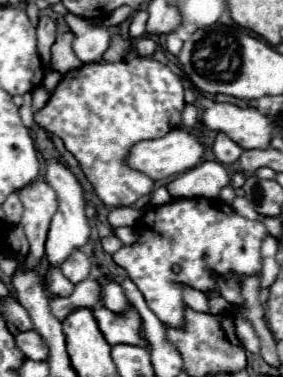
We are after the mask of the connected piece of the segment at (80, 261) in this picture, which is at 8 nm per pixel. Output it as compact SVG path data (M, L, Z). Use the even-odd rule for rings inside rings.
M74 251L62 265L60 265L62 273L72 281L72 283L80 283L88 277L90 273L90 257L84 255L82 251Z

